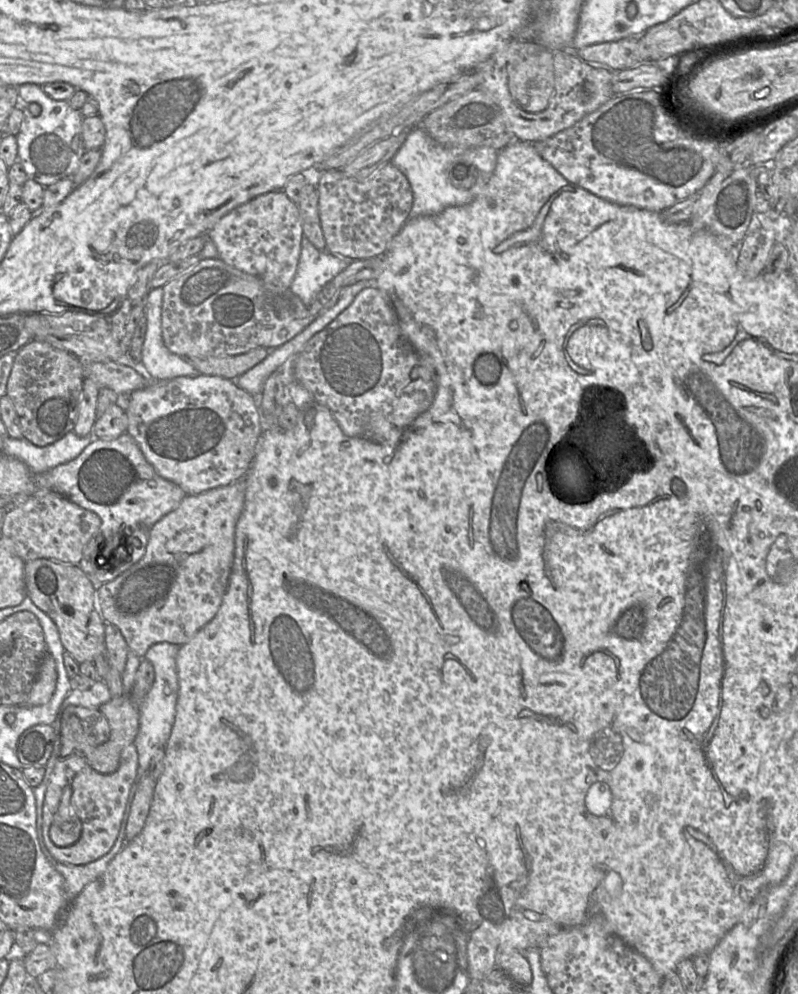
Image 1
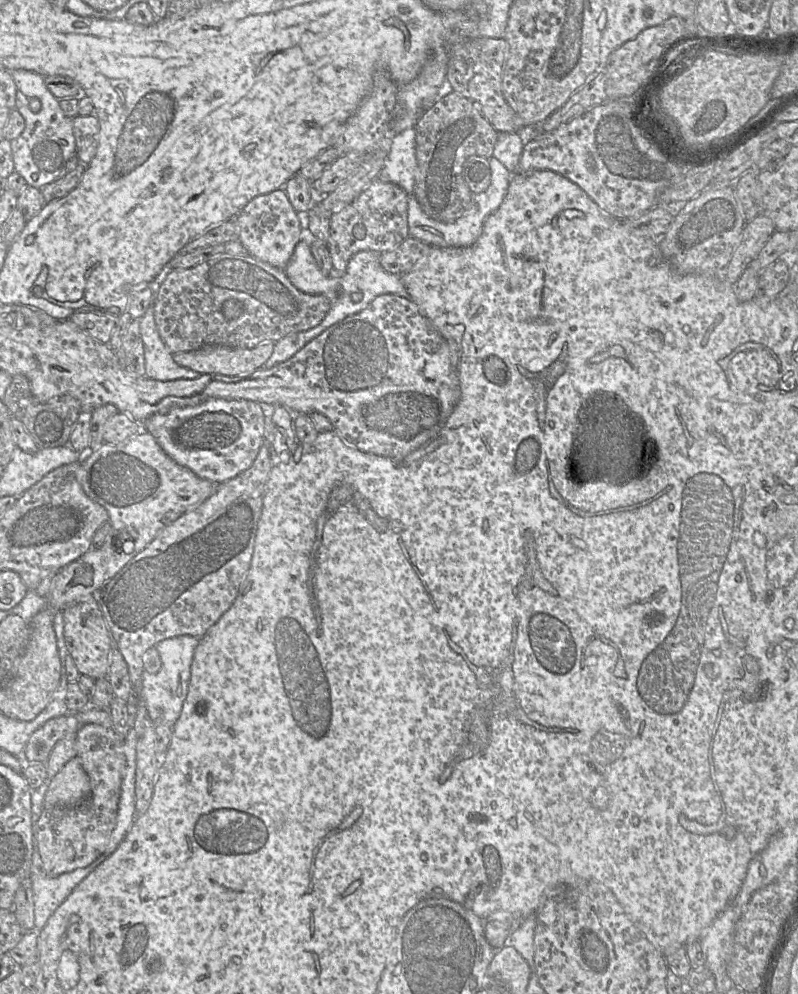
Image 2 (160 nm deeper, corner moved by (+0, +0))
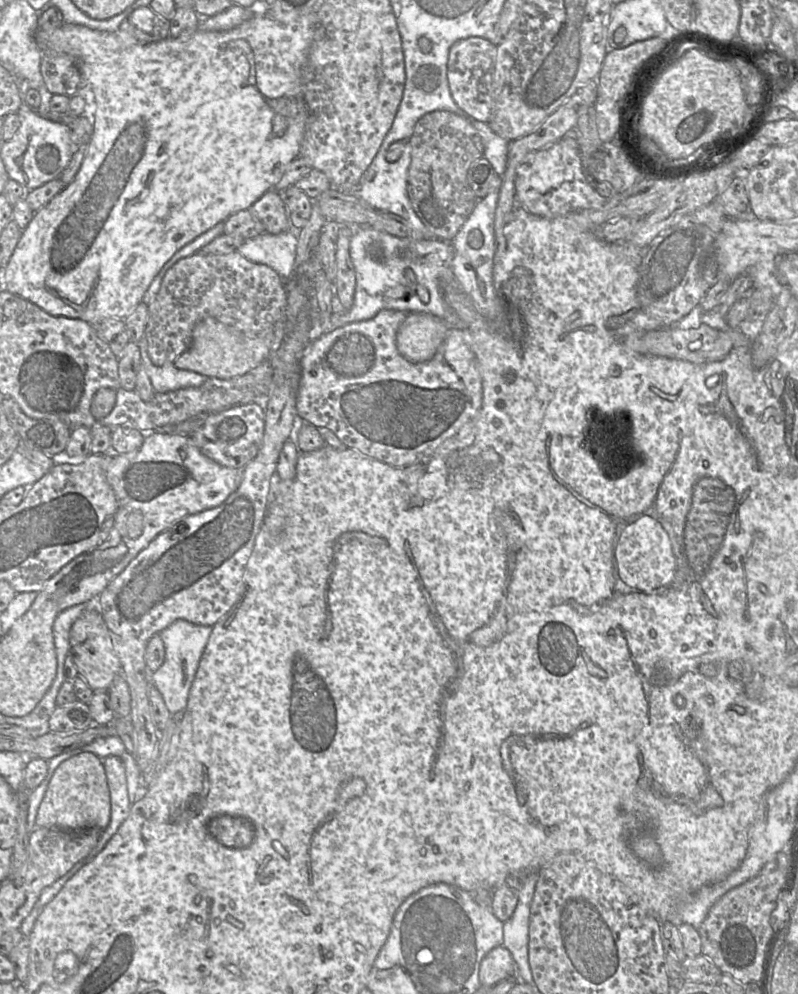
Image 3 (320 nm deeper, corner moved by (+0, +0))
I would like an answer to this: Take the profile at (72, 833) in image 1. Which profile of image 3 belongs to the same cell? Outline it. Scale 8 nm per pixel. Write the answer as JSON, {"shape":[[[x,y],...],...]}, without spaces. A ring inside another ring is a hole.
{"shape":[[[80,752],[55,770],[36,816],[36,826],[78,831],[104,830],[111,818],[111,799],[103,760],[91,752]]]}

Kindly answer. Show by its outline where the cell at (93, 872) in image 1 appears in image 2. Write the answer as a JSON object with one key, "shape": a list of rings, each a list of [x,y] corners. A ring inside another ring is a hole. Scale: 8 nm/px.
{"shape":[[[37,833],[34,834],[34,855],[32,857],[33,874],[31,874],[35,930],[41,930],[56,909],[70,896],[73,890],[101,863],[103,863],[117,848],[108,854],[102,854],[93,863],[84,868],[58,876],[45,873],[40,857]]]}

